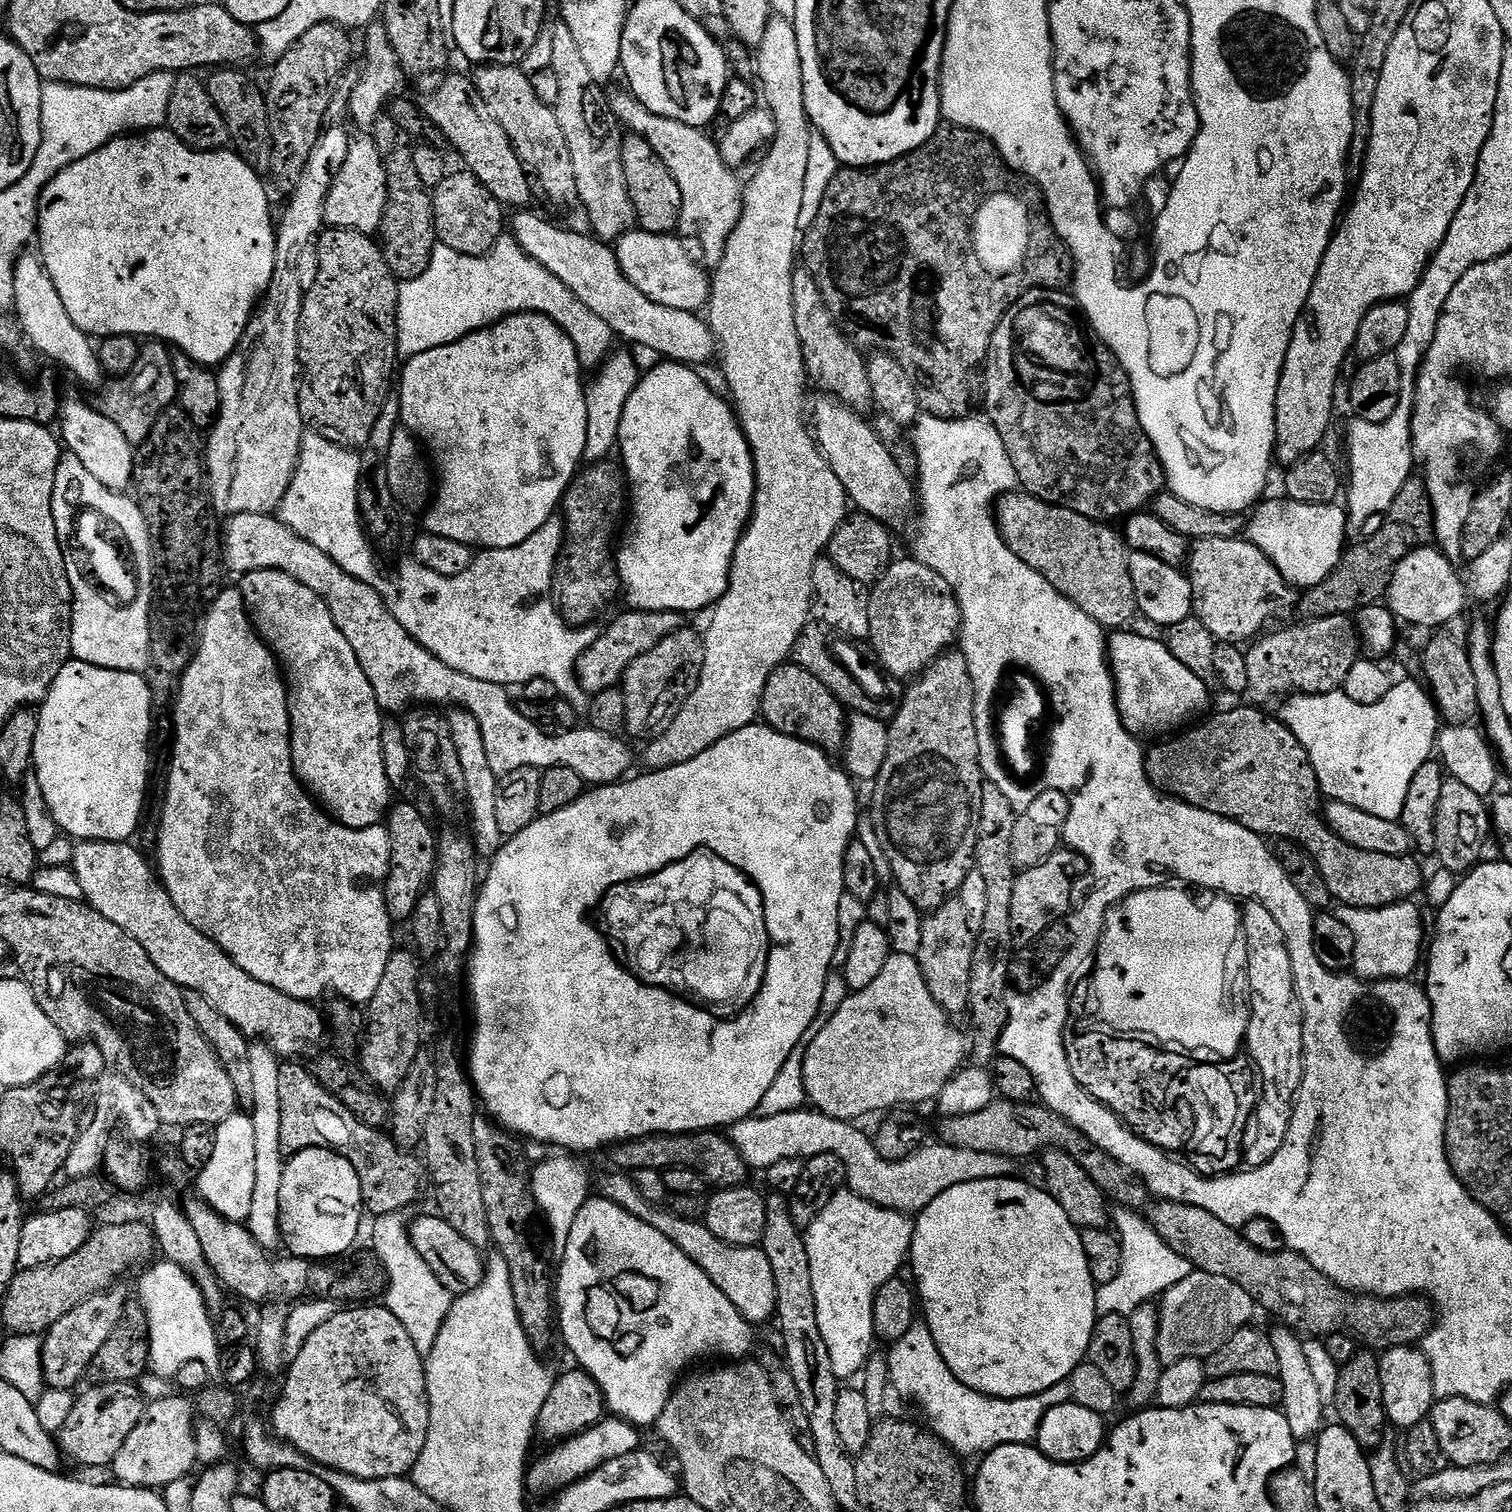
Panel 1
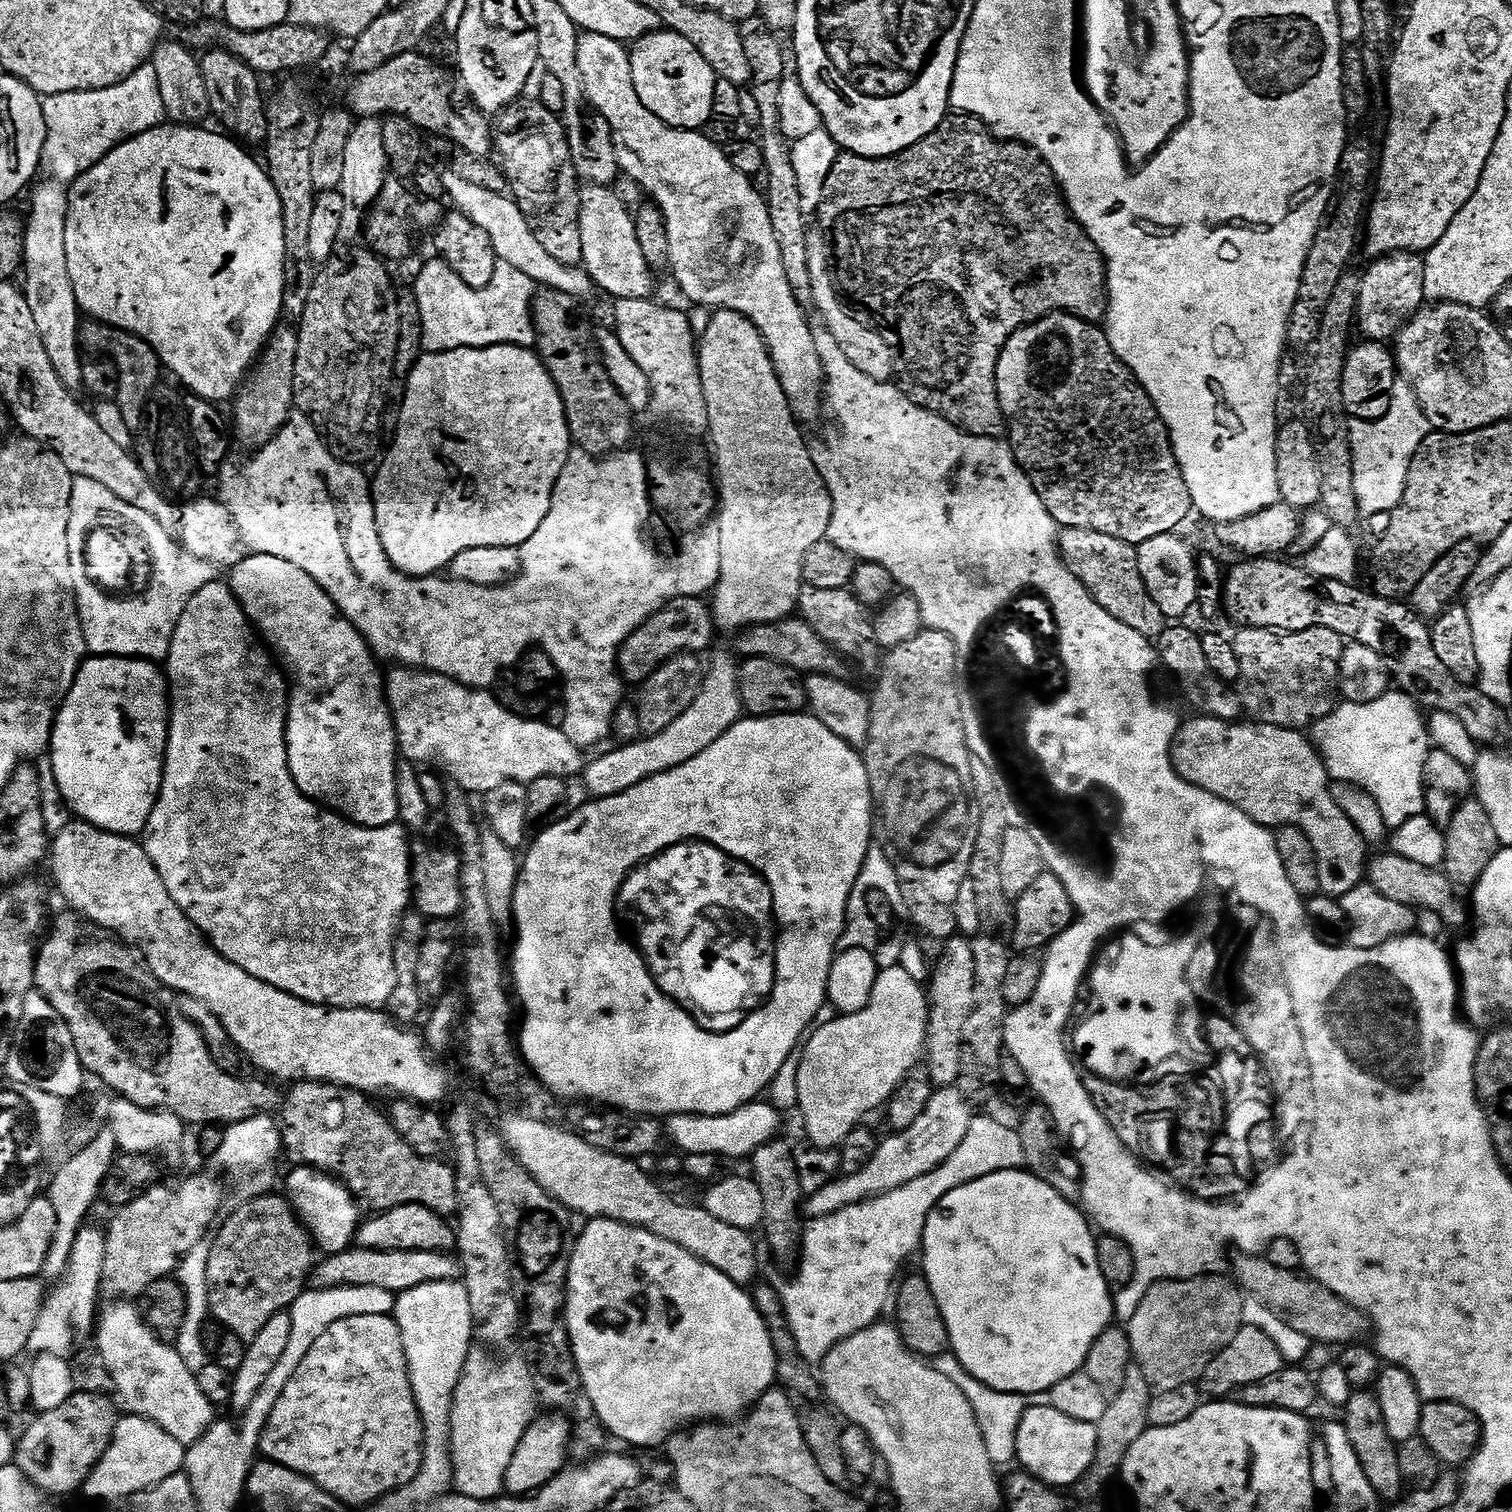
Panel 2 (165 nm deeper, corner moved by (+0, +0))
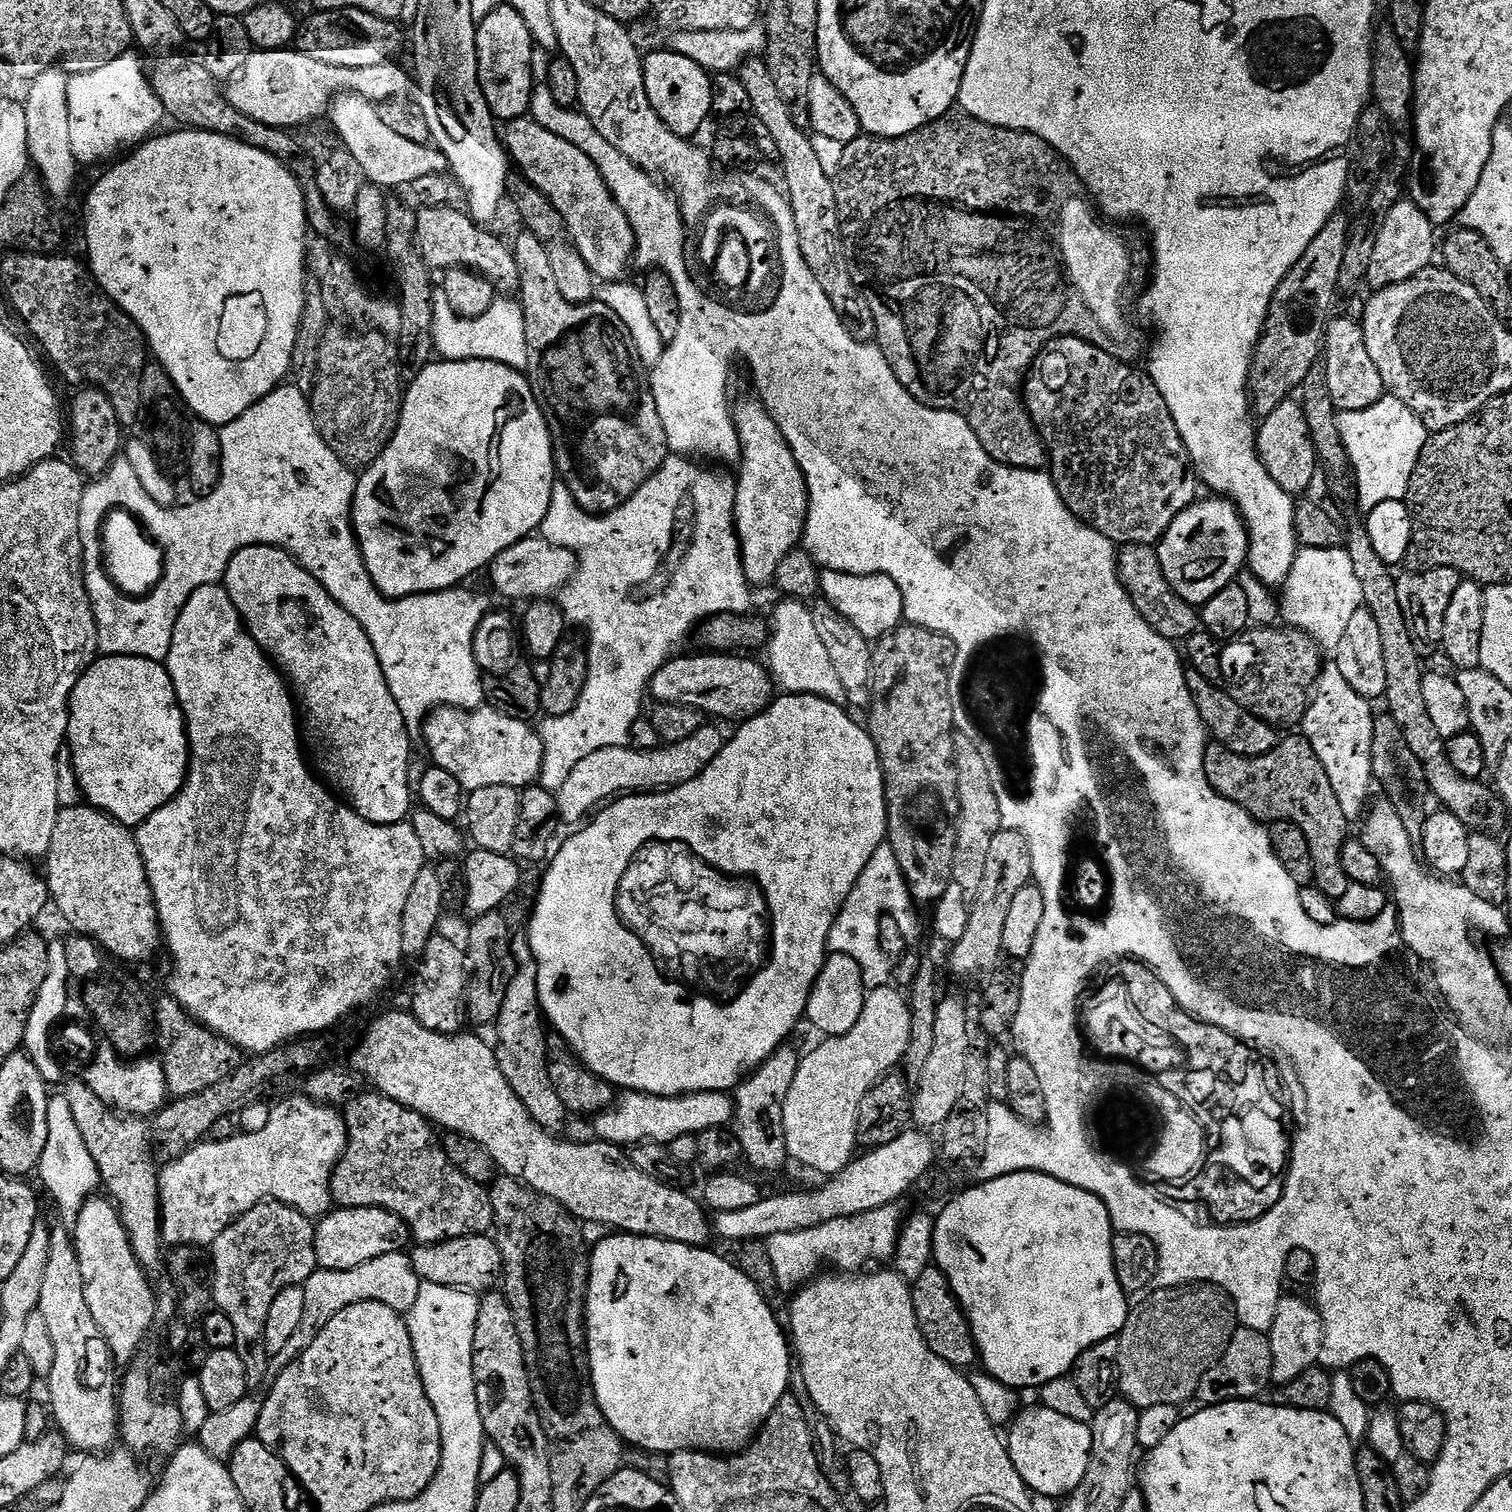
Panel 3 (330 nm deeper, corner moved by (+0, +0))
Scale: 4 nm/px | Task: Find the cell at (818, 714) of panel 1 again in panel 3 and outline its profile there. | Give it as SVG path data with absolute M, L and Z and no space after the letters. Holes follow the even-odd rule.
M748 654L673 655L650 676L650 696L661 704L679 704L705 717L721 716L724 720L743 722L762 714L774 699L774 677Z

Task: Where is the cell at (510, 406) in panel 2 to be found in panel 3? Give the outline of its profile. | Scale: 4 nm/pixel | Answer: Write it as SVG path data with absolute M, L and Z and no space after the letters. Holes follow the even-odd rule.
M446 360L428 364L407 385L403 393L400 421L396 433L385 446L384 452L368 468L359 473L360 481L356 484L356 496L351 497L352 530L360 542L360 553L366 570L379 592L391 599L400 600L403 596L416 596L420 592L441 592L447 588L463 585L471 578L491 565L493 558L502 554L519 540L527 540L537 527L543 525L550 510L552 486L557 483L555 454L552 452L551 432L544 417L544 409L539 399L532 393L528 377L519 368L511 368L489 360Z

